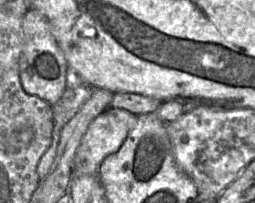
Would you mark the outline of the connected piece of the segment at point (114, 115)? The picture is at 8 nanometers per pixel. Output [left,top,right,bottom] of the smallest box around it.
[74,107,138,175]

